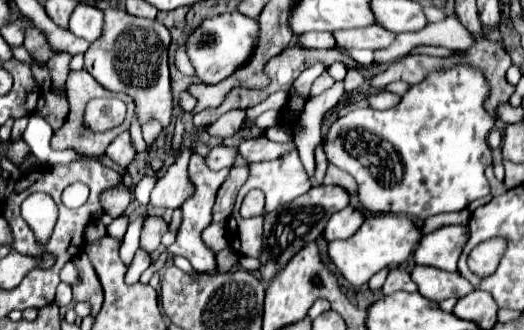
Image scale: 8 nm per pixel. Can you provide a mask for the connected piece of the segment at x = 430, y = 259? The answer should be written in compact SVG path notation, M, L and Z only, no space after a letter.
M444 226L426 234L414 250L414 262L446 272L458 272L458 258L468 240L466 226Z

